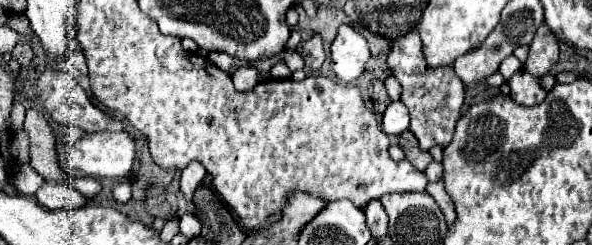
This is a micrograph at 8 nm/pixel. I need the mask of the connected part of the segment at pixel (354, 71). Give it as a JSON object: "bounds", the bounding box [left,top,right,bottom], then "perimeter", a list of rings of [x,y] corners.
{"bounds":[331,25,371,83],"perimeter":[[[341,25],[331,45],[331,59],[331,69],[341,83],[355,81],[365,71],[365,65],[371,59],[367,39],[359,35],[351,25]]]}

